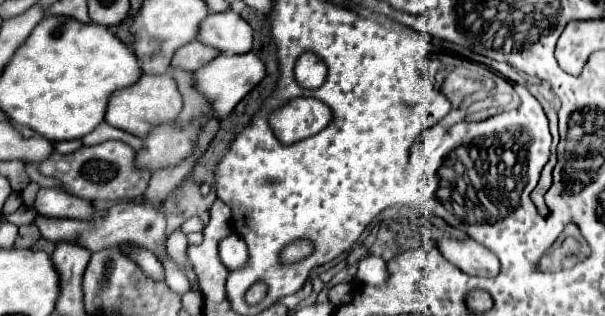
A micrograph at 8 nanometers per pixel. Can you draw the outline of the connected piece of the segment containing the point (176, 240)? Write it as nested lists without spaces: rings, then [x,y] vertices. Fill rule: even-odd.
[[[177,228],[177,230],[167,238],[167,252],[169,252],[169,256],[171,256],[179,266],[185,268],[185,272],[187,272],[187,276],[189,276],[189,280],[191,280],[191,288],[197,290],[197,286],[195,286],[195,274],[191,274],[191,266],[187,266],[187,258],[185,258],[187,246],[189,246],[189,244],[187,244],[187,236],[181,232],[181,228]]]

